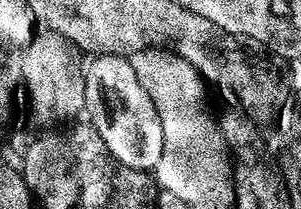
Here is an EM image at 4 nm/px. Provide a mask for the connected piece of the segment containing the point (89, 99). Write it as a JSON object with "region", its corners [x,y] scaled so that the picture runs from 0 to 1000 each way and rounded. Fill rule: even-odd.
{"region":[[[312,268],[302,292],[282,311],[279,392],[279,536],[296,589],[346,660],[372,756],[429,804],[508,809],[538,713],[538,608],[505,469],[452,373],[452,335],[415,268]]]}

